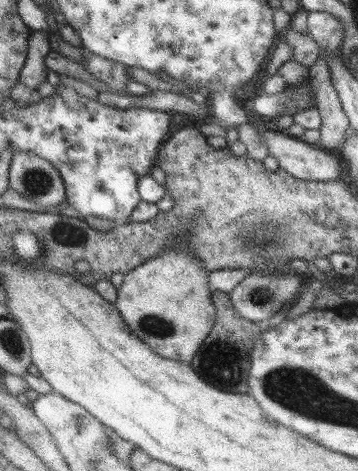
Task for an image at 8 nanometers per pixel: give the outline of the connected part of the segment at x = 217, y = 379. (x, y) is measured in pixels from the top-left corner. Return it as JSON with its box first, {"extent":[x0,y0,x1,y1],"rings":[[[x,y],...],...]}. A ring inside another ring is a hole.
{"extent":[190,293,260,392],"rings":[[[212,293],[211,304],[215,309],[214,325],[212,325],[207,338],[202,342],[202,346],[194,354],[190,366],[206,384],[210,384],[222,392],[244,392],[246,376],[248,376],[248,369],[250,369],[248,352],[250,352],[252,340],[258,337],[260,330],[256,324],[248,322],[234,312],[228,294]]]}

